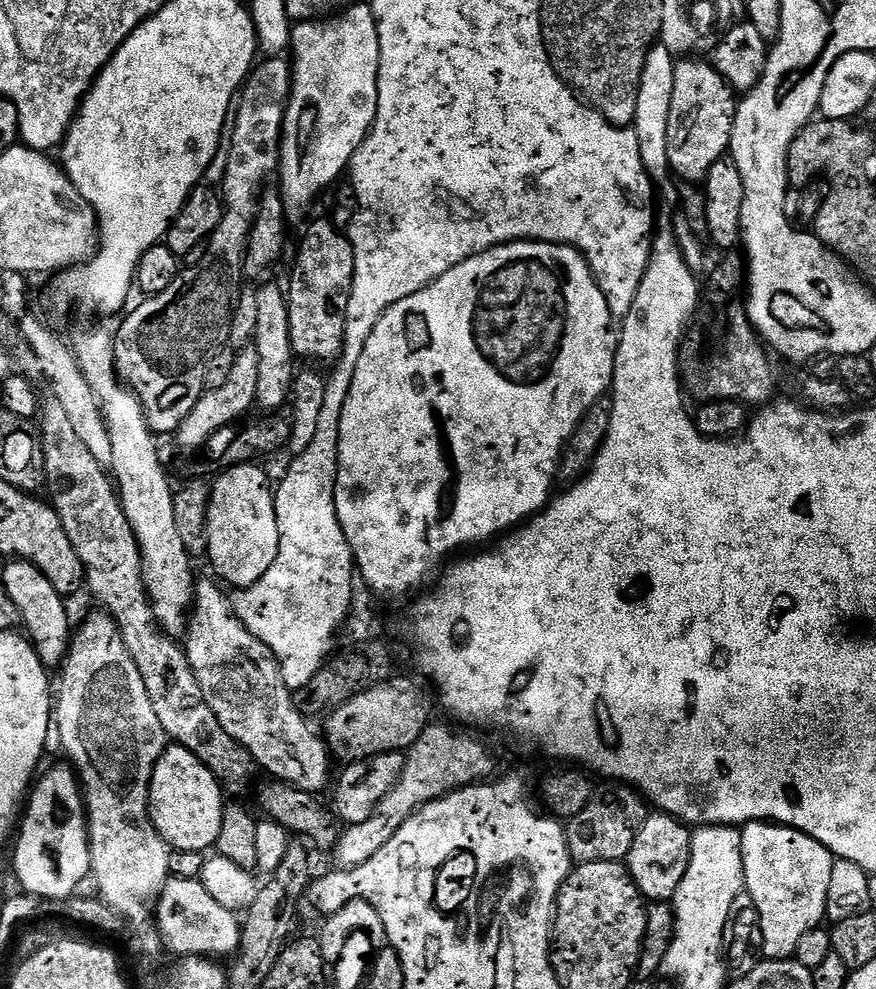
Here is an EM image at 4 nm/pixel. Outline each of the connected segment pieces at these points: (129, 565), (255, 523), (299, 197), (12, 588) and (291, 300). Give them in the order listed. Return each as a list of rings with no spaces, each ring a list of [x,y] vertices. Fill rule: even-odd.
[[[54,398],[45,399],[38,413],[39,420],[38,435],[44,455],[47,499],[58,518],[62,518],[66,538],[70,538],[70,546],[74,546],[74,554],[78,554],[82,562],[87,591],[90,590],[96,595],[96,600],[100,603],[97,605],[112,616],[120,628],[122,642],[126,642],[130,658],[134,658],[134,666],[138,666],[138,674],[142,674],[146,694],[150,694],[150,702],[154,702],[154,715],[158,717],[158,722],[162,722],[162,730],[166,730],[169,741],[193,752],[216,775],[216,779],[229,793],[246,791],[248,783],[252,780],[252,771],[257,771],[258,765],[238,741],[230,738],[226,730],[222,730],[222,722],[218,722],[214,710],[210,710],[210,706],[204,701],[198,678],[192,673],[187,651],[181,645],[179,648],[176,645],[179,643],[169,636],[152,616],[152,604],[144,590],[144,575],[140,569],[140,547],[126,518],[124,507],[120,505],[113,477],[106,471],[105,465],[100,464],[94,454],[90,454],[90,450],[83,445],[82,438],[74,434],[74,425],[70,423],[70,417],[66,415],[62,402]]]
[[[251,462],[236,464],[231,468],[225,468],[216,476],[218,477],[216,481],[214,479],[211,481],[210,491],[208,494],[208,554],[206,560],[207,563],[212,563],[213,570],[217,572],[215,575],[219,577],[225,585],[233,584],[233,589],[236,590],[254,586],[254,582],[258,582],[262,578],[262,574],[266,574],[266,570],[270,570],[270,565],[273,564],[274,558],[278,558],[278,518],[276,517],[276,497],[270,484],[268,488],[267,474],[264,473],[258,465],[260,464]]]
[[[357,2],[352,8],[343,9],[339,14],[331,18],[321,18],[319,20],[302,20],[291,29],[290,63],[292,65],[292,94],[288,99],[288,109],[284,119],[284,129],[280,139],[280,166],[278,169],[278,191],[280,199],[284,201],[284,215],[289,221],[300,220],[312,208],[316,196],[320,196],[340,175],[349,171],[352,163],[352,156],[362,146],[362,142],[368,136],[368,131],[372,128],[376,120],[378,110],[378,66],[380,65],[380,43],[378,42],[378,26],[372,13],[371,7],[367,3]]]
[[[16,558],[5,564],[8,565],[4,568],[2,583],[6,586],[6,594],[10,594],[14,601],[14,606],[18,606],[23,631],[35,646],[45,668],[59,669],[68,654],[70,637],[74,632],[73,625],[68,625],[65,597],[60,596],[54,586],[50,586],[50,578],[46,578],[46,574],[42,574],[42,570],[35,568],[29,560]]]
[[[331,219],[316,220],[304,232],[296,261],[292,264],[292,277],[286,284],[288,313],[290,314],[290,342],[297,357],[317,360],[331,365],[344,351],[346,306],[354,282],[354,250],[347,235]]]

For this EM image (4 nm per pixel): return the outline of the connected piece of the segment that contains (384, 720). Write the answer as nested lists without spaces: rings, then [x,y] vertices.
[[[393,678],[386,684],[379,684],[350,698],[331,709],[323,721],[322,736],[329,753],[335,759],[337,756],[344,760],[345,765],[355,764],[357,760],[369,760],[387,752],[407,753],[433,719],[434,700],[429,696],[414,681]]]

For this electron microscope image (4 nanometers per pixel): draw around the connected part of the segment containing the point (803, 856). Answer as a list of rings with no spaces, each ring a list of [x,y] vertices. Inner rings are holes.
[[[753,822],[740,828],[744,887],[754,898],[762,926],[763,955],[770,960],[795,957],[798,941],[811,928],[826,920],[826,898],[830,894],[832,852],[822,842],[783,824]]]

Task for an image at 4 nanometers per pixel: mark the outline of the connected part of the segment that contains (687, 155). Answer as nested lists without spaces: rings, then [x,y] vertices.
[[[684,58],[674,70],[674,99],[670,102],[670,126],[666,130],[668,139],[668,167],[681,177],[681,181],[699,185],[707,180],[710,168],[729,151],[732,142],[732,127],[736,117],[737,97],[724,76],[707,59]]]

